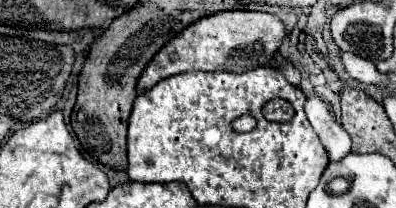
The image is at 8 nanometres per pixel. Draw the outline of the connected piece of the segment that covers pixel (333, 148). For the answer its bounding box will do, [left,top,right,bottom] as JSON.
[306,97,351,161]

